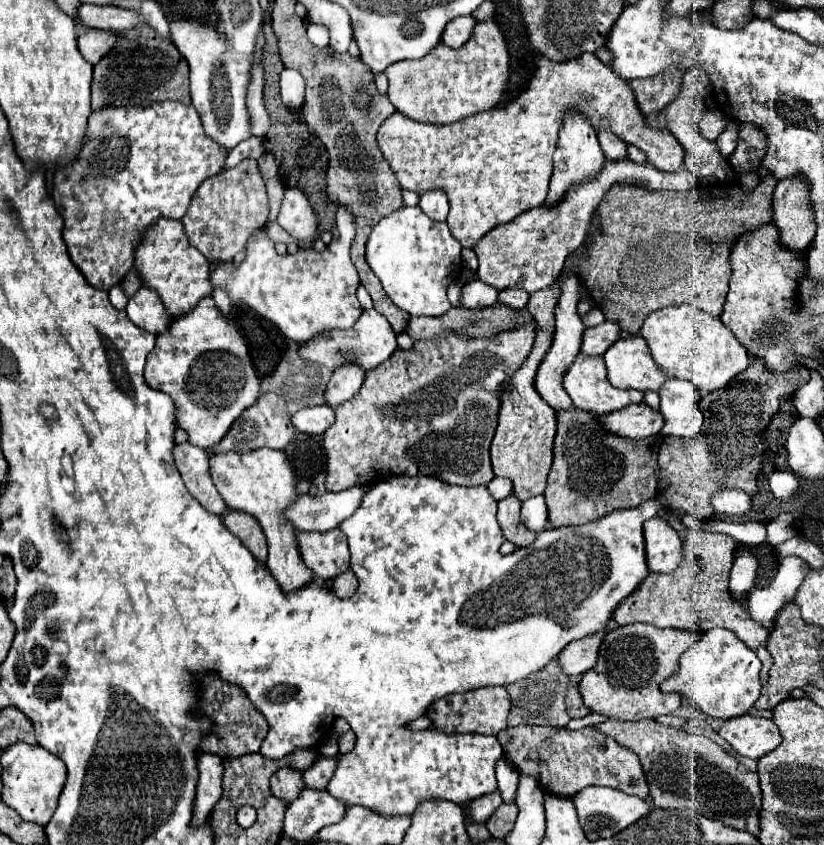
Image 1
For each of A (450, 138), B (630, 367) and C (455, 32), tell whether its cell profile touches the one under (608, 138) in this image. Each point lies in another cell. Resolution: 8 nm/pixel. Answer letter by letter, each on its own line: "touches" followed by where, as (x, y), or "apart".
A: touches (614, 133)
B: apart
C: apart

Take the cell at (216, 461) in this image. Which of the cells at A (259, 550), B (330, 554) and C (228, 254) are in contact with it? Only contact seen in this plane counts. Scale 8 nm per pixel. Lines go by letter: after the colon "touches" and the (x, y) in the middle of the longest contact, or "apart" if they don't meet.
A: touches (260, 527)
B: touches (301, 555)
C: apart

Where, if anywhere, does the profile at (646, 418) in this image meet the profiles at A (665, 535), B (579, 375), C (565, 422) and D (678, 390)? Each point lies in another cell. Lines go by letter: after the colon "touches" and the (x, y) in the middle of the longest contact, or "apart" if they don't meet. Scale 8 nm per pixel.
A: apart
B: touches (621, 408)
C: touches (621, 435)
D: touches (663, 418)

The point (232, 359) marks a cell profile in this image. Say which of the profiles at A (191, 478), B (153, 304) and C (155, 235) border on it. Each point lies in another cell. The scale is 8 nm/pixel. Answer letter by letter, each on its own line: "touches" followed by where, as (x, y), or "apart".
A: touches (196, 446)
B: touches (166, 328)
C: touches (192, 306)

